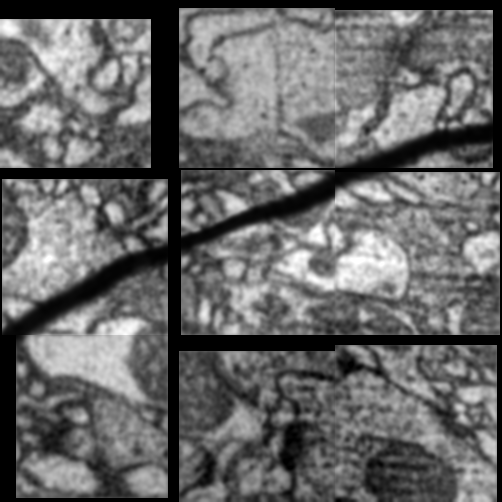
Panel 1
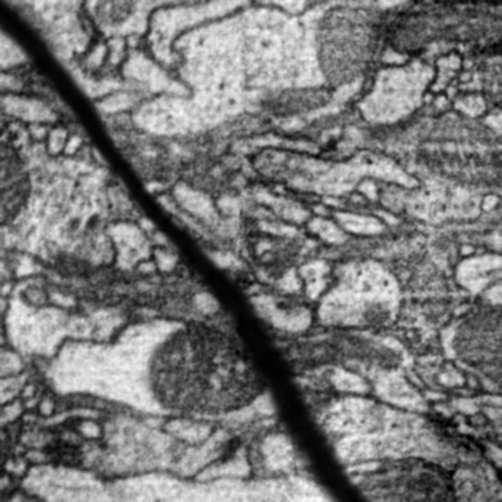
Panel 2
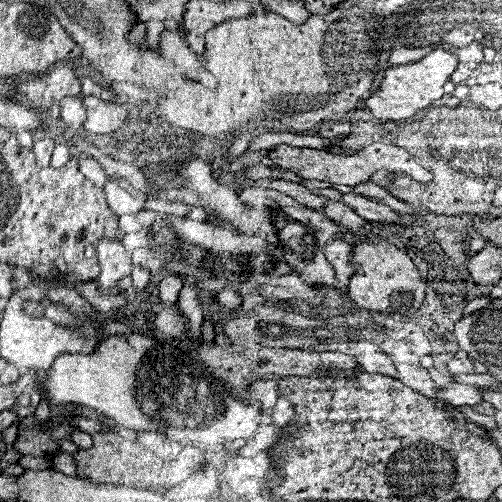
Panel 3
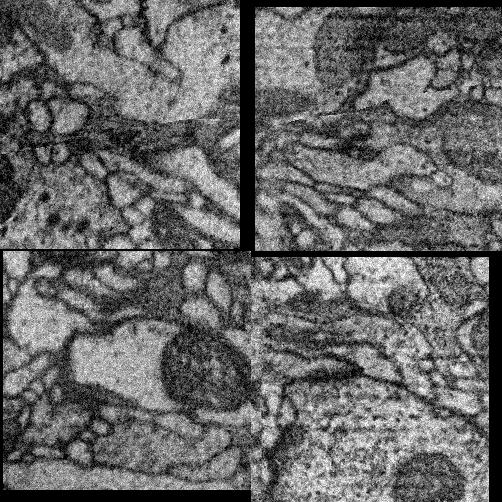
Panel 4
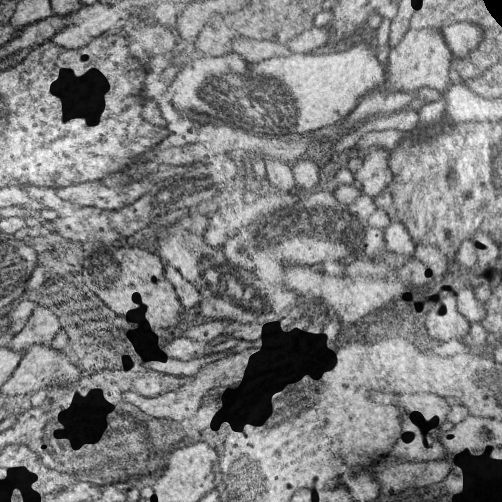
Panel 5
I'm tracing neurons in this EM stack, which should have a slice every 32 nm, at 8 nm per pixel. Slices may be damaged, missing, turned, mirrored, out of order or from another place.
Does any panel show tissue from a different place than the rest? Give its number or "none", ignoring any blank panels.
none

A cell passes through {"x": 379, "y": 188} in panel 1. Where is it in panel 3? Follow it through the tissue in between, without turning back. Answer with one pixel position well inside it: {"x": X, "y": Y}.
{"x": 369, "y": 209}

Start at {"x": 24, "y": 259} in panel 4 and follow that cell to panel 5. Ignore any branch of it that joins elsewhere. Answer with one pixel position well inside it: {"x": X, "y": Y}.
{"x": 460, "y": 104}

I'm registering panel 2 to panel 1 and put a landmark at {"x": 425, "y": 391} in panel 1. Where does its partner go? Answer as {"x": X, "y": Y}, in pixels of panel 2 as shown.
{"x": 421, "y": 405}

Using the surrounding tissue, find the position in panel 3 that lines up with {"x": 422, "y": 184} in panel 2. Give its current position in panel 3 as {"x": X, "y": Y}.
{"x": 435, "y": 177}

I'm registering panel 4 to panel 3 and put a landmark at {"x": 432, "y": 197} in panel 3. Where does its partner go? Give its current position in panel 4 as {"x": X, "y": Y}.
{"x": 451, "y": 200}

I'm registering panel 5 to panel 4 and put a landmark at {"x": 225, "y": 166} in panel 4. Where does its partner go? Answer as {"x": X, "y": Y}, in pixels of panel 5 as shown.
{"x": 319, "y": 312}

